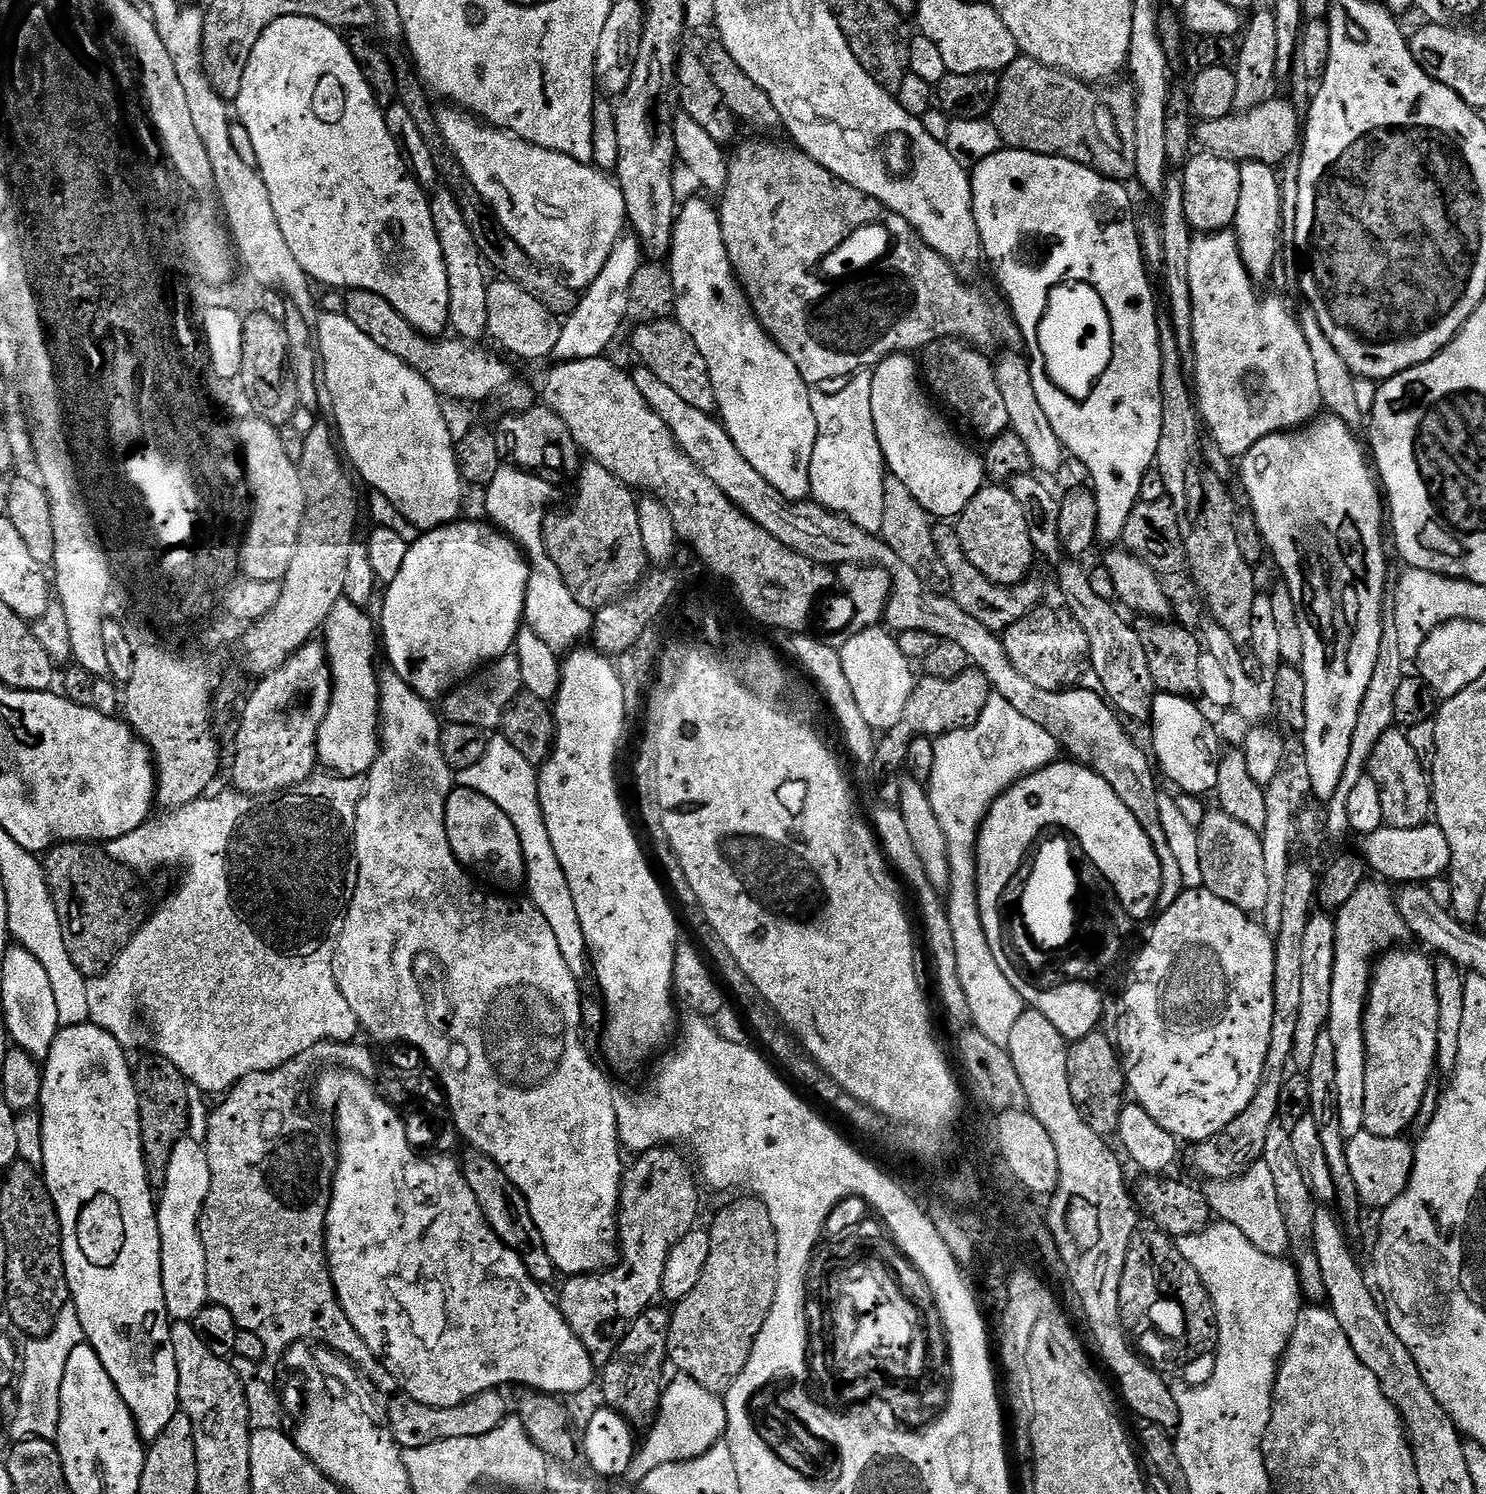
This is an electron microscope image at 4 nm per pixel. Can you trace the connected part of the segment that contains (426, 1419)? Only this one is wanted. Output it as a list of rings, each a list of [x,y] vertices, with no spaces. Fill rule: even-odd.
[[[500,1390],[483,1392],[453,1408],[431,1408],[417,1400],[411,1400],[403,1394],[391,1401],[386,1413],[390,1431],[401,1449],[430,1446],[434,1442],[442,1442],[446,1438],[472,1438],[482,1434],[490,1434],[490,1430],[498,1430],[498,1426],[510,1415],[510,1400]]]

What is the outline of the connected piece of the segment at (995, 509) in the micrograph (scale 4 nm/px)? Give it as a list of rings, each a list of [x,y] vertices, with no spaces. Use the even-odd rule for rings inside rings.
[[[985,486],[970,498],[970,506],[962,510],[954,527],[962,542],[962,550],[966,550],[966,558],[990,582],[1015,586],[1029,579],[1032,563],[1038,560],[1036,547],[1030,542],[1030,528],[1027,526],[1026,514],[1014,498],[1011,487]]]

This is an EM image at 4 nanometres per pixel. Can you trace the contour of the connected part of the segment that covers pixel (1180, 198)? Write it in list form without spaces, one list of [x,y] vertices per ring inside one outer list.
[[[1169,175],[1164,195],[1164,216],[1161,224],[1164,239],[1164,267],[1168,276],[1168,292],[1172,295],[1172,313],[1170,319],[1178,334],[1178,346],[1185,366],[1195,365],[1194,358],[1194,326],[1192,325],[1193,306],[1190,298],[1190,246],[1194,239],[1194,230],[1186,218],[1186,198],[1184,197],[1184,182],[1179,175]]]

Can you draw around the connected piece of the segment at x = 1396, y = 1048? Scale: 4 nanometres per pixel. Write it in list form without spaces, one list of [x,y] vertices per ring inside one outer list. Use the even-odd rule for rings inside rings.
[[[1404,946],[1385,951],[1375,961],[1368,1004],[1364,1007],[1364,1131],[1378,1134],[1378,1138],[1403,1137],[1408,1126],[1417,1121],[1426,1090],[1433,1083],[1438,1050],[1436,965],[1420,952],[1407,952]]]

